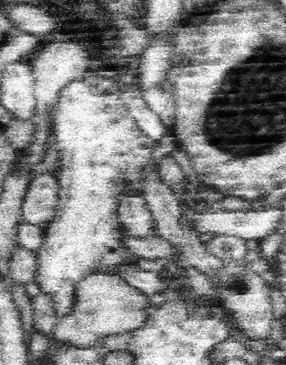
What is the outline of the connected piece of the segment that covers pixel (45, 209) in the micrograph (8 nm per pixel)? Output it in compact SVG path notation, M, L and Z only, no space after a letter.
M48 173L35 176L22 197L20 210L23 222L38 226L52 221L59 201L57 177Z

